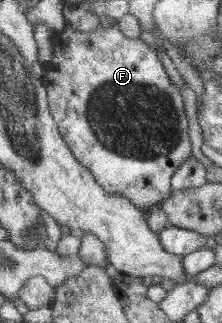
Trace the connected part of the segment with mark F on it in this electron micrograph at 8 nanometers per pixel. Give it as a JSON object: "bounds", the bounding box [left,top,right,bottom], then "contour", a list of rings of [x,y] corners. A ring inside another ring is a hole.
{"bounds":[43,24,193,211],"contour":[[[68,24],[67,31],[55,36],[55,60],[51,60],[49,64],[44,65],[44,68],[47,72],[43,80],[48,88],[50,110],[55,120],[58,121],[62,138],[70,146],[73,154],[87,168],[90,168],[99,184],[103,185],[103,188],[106,188],[110,193],[126,196],[127,199],[145,211],[155,209],[161,202],[169,199],[174,193],[172,190],[173,175],[179,170],[179,167],[183,166],[183,163],[187,162],[187,159],[193,157],[191,155],[193,154],[193,144],[191,144],[191,136],[189,136],[189,116],[187,116],[187,110],[185,110],[185,100],[183,100],[181,88],[171,82],[169,74],[165,72],[163,60],[159,58],[154,45],[143,43],[141,39],[128,37],[117,24],[110,27],[99,25],[91,32],[80,32]]]}

